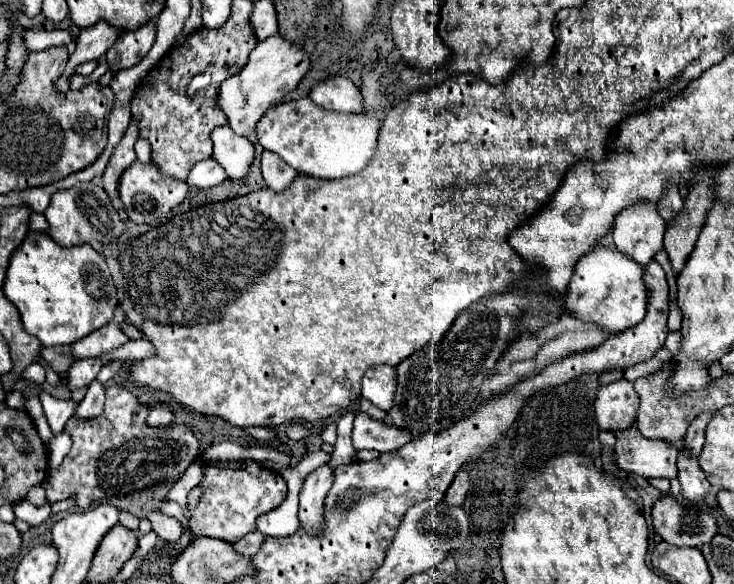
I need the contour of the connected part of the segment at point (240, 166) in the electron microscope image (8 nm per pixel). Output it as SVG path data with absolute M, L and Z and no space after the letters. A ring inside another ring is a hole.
M218 126L210 134L214 144L212 158L228 172L230 178L242 178L252 160L254 160L254 146L248 138L236 136L228 126Z

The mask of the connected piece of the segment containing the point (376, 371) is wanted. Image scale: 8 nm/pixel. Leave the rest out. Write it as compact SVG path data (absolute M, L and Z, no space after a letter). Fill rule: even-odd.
M372 366L362 378L362 396L368 398L378 408L392 408L392 396L396 390L396 368L392 366Z

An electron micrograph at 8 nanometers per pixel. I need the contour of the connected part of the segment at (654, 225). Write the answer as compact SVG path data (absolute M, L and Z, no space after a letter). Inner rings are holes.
M640 204L640 208L628 208L616 218L612 240L614 246L632 258L640 268L646 268L658 250L662 250L662 238L666 224L660 220L656 208Z

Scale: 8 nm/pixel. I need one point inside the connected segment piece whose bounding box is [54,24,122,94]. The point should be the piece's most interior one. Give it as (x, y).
(91, 43)

